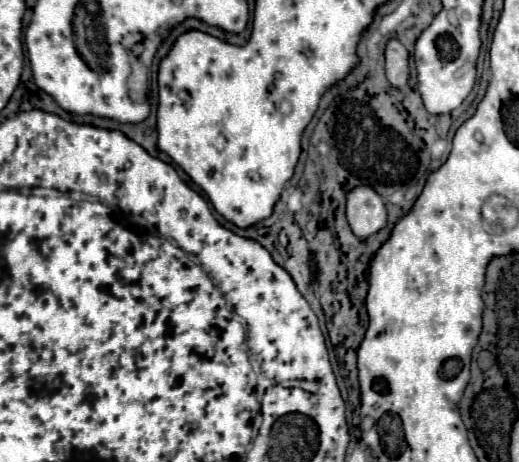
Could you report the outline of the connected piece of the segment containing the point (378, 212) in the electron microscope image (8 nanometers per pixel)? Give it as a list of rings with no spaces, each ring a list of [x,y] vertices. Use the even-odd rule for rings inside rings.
[[[360,185],[346,195],[346,217],[354,235],[366,239],[386,225],[386,205],[372,187]]]

